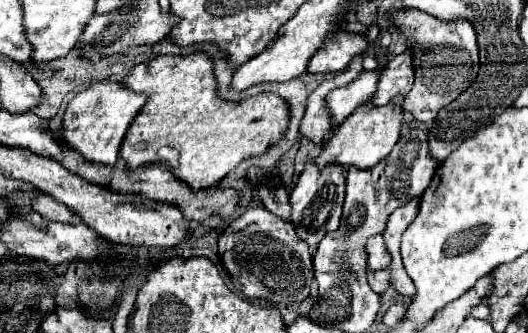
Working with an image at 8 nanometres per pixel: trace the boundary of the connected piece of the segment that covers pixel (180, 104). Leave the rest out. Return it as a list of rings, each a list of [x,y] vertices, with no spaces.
[[[196,53],[188,57],[182,55],[154,57],[146,63],[132,67],[122,77],[122,85],[134,93],[146,95],[146,103],[142,105],[140,113],[134,117],[132,127],[128,127],[120,147],[120,157],[124,159],[126,167],[134,171],[138,167],[158,163],[158,149],[174,147],[178,149],[180,159],[178,159],[178,167],[172,169],[172,173],[174,177],[190,185],[190,189],[194,191],[214,187],[218,181],[224,179],[224,175],[234,171],[240,161],[262,155],[270,145],[280,141],[280,137],[288,127],[288,105],[284,103],[284,99],[280,99],[274,93],[262,93],[240,103],[220,101],[216,93],[216,79],[212,75],[212,61],[204,53]]]

